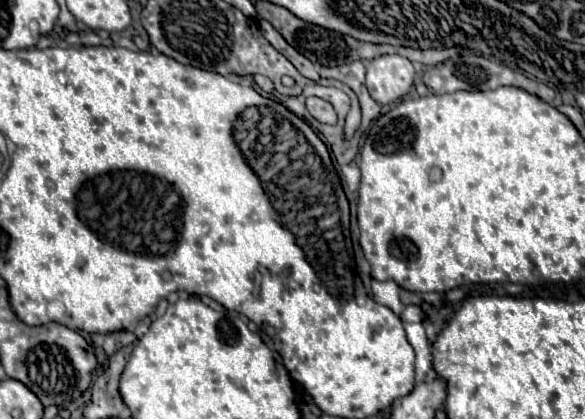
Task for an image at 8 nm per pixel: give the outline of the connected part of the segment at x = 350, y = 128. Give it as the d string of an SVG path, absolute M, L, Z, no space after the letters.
M349 88L349 96L351 96L351 110L349 110L347 120L345 120L345 136L347 138L351 138L355 134L355 130L359 128L359 124L361 124L361 108L359 108L357 96L351 88Z

